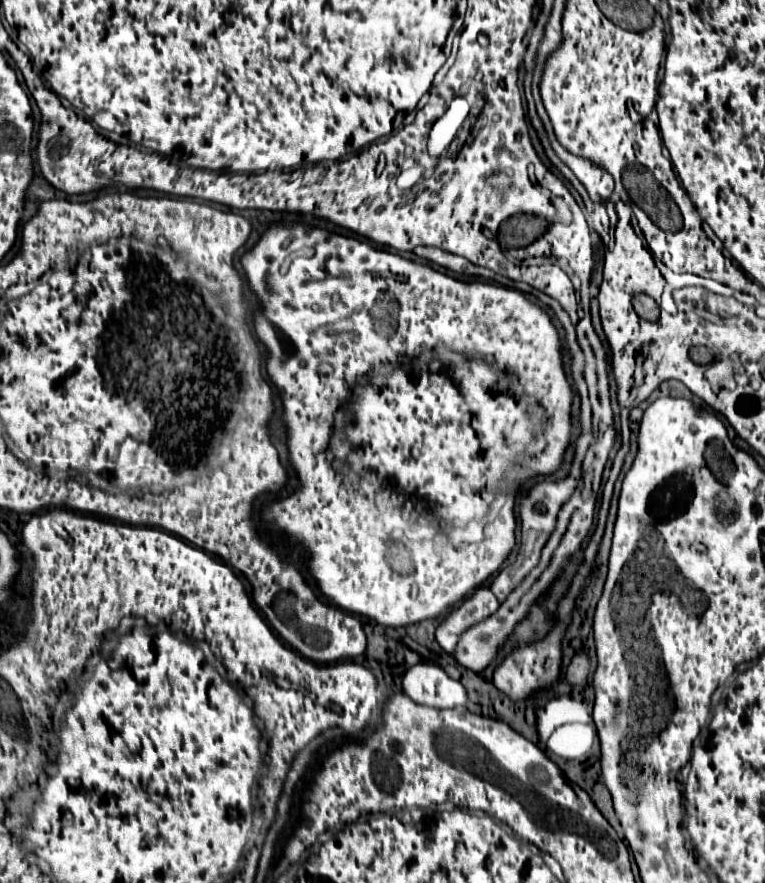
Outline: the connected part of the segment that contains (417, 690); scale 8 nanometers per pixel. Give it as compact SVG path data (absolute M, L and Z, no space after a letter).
M419 663L411 667L403 677L403 691L421 705L437 709L467 707L465 687L451 679L441 667L431 663Z

